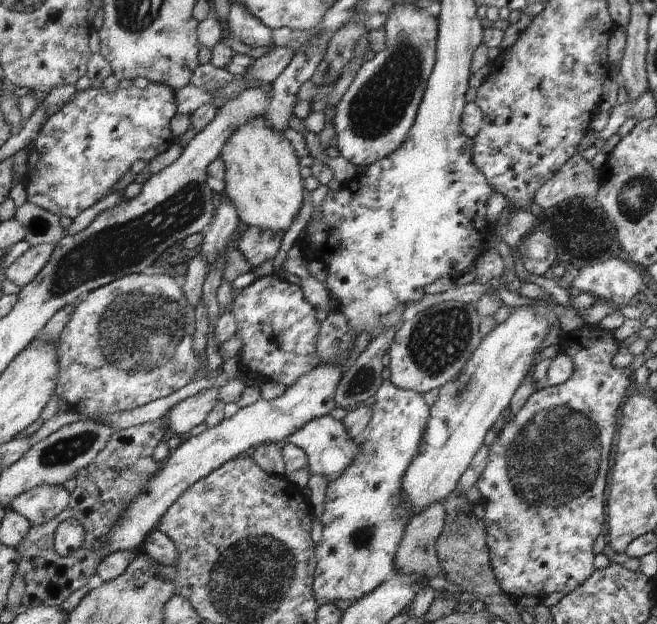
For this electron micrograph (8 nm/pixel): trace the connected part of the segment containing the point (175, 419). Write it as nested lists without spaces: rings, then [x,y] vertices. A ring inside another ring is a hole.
[[[219,385],[190,396],[174,406],[167,416],[167,427],[170,435],[183,436],[193,428],[206,422],[209,413],[217,406]]]

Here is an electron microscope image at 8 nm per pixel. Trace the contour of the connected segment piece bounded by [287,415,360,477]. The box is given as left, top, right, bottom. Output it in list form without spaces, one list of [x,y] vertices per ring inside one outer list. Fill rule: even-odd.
[[[329,415],[312,420],[287,440],[305,449],[310,460],[309,472],[313,475],[329,476],[321,464],[321,454],[327,448],[341,448],[352,460],[360,453],[359,441],[353,440],[342,421]]]

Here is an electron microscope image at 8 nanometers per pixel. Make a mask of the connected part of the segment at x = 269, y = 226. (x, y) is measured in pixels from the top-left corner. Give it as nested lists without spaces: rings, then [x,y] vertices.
[[[263,117],[254,118],[242,124],[224,146],[221,156],[226,166],[226,192],[237,209],[240,220],[246,226],[258,226],[261,229],[284,233],[291,228],[295,216],[301,210],[305,194],[304,179],[301,178],[301,167],[306,162],[297,156],[293,144],[285,134],[269,125]]]

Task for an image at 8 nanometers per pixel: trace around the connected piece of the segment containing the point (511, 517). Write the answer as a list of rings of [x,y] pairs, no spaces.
[[[584,323],[581,327],[571,332],[564,333],[560,336],[557,346],[559,352],[567,355],[573,360],[574,366],[571,376],[561,384],[543,388],[535,391],[527,401],[527,404],[515,414],[512,420],[506,420],[504,428],[499,432],[495,444],[491,446],[490,455],[488,456],[487,468],[483,471],[482,477],[476,482],[481,490],[484,498],[486,529],[488,532],[487,544],[490,548],[491,564],[493,572],[499,581],[499,586],[511,596],[523,598],[523,596],[536,596],[543,598],[551,592],[563,592],[567,595],[577,588],[583,580],[588,580],[592,576],[593,568],[591,568],[591,544],[594,543],[595,537],[601,528],[603,528],[603,490],[605,490],[605,476],[609,470],[609,452],[611,441],[613,440],[615,429],[615,412],[623,396],[627,396],[631,391],[633,384],[631,383],[631,370],[627,367],[617,368],[611,365],[611,359],[617,352],[621,342],[613,338],[613,332],[597,325],[588,325]]]

